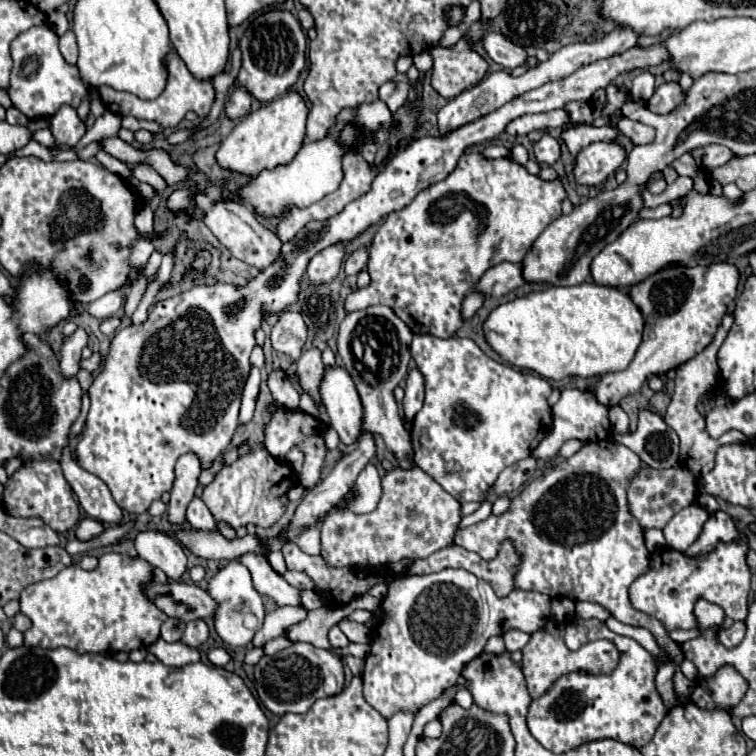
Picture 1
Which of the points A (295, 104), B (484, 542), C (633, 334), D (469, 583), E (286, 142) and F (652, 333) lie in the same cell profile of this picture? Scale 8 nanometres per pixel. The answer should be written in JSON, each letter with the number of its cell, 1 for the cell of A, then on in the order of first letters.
{"A":1,"B":2,"C":3,"D":4,"E":1,"F":5}

